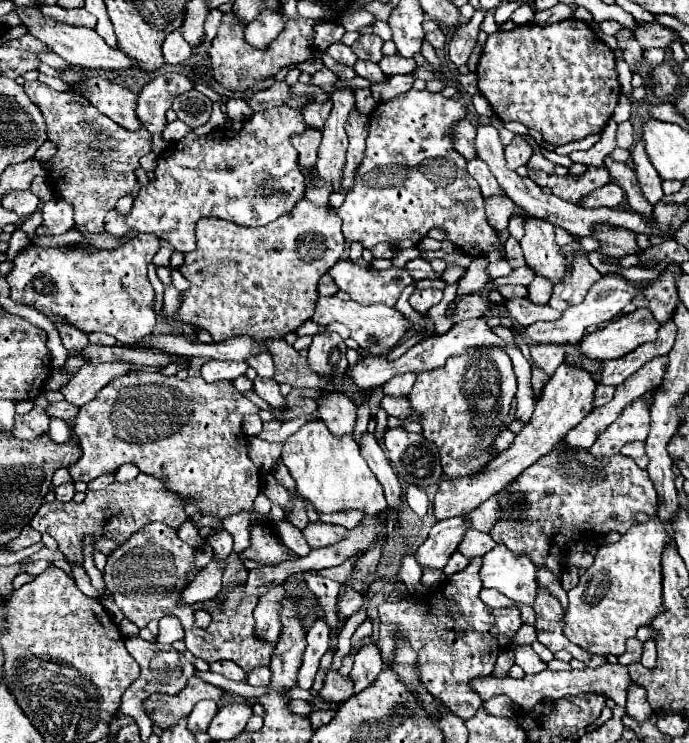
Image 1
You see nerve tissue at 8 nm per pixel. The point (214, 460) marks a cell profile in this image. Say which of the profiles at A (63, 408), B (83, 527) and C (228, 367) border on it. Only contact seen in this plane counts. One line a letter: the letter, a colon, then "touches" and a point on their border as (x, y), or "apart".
A: touches (74, 426)
B: touches (168, 489)
C: touches (215, 381)

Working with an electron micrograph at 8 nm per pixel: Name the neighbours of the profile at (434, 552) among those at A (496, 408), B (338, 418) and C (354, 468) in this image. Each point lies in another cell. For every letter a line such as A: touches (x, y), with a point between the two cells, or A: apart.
A: apart
B: apart
C: apart

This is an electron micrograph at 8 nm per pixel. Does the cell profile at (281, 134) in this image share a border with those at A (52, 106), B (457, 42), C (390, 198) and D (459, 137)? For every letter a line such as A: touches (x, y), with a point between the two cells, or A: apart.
A: touches (105, 218)
B: apart
C: apart
D: apart

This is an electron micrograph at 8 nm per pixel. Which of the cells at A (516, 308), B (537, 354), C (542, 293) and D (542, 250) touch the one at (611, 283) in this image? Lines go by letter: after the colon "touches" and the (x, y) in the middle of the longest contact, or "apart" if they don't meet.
A: touches (542, 320)
B: touches (547, 343)
C: apart
D: apart

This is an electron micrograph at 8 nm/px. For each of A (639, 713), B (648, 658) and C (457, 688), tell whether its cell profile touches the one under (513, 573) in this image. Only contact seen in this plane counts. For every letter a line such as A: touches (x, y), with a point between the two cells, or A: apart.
A: apart
B: apart
C: touches (479, 571)

